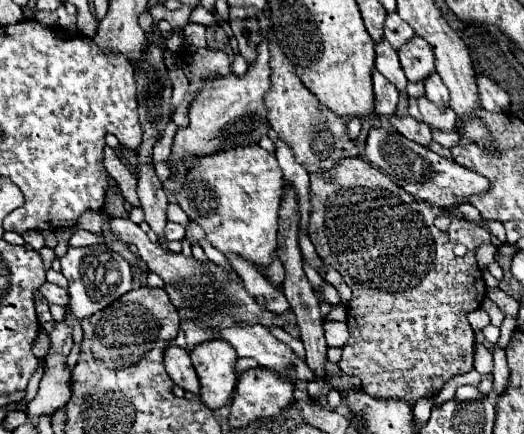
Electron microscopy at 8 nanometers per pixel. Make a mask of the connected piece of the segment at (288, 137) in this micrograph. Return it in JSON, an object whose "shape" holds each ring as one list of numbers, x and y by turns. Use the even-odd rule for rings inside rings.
{"shape":[[270,33,270,69,272,69,272,87,264,95,264,103,268,107,268,119,272,129,278,133,280,141,284,141,296,161,304,161,302,167,312,175,320,175,324,171,330,171,336,167,336,161,344,157,356,157,358,149,348,139,346,131,346,119,334,115,324,105,318,103,318,99,304,89,300,77,294,71,294,65,286,59,282,49,274,43,274,35]]}

